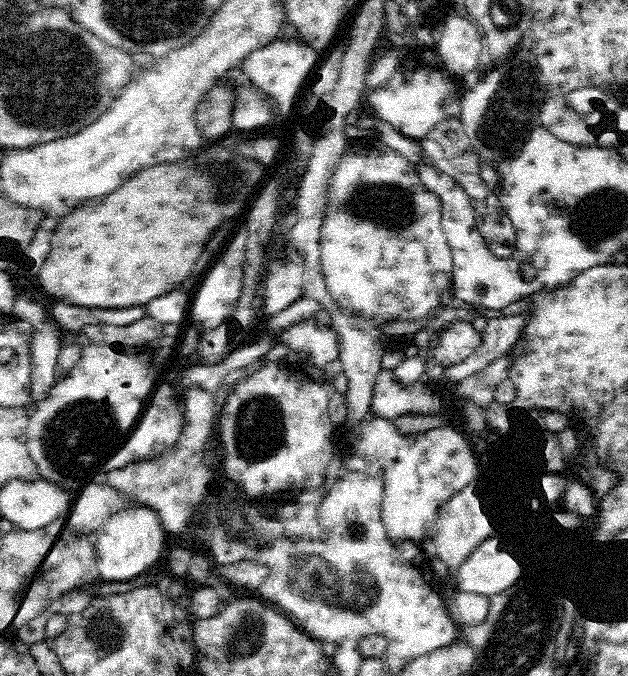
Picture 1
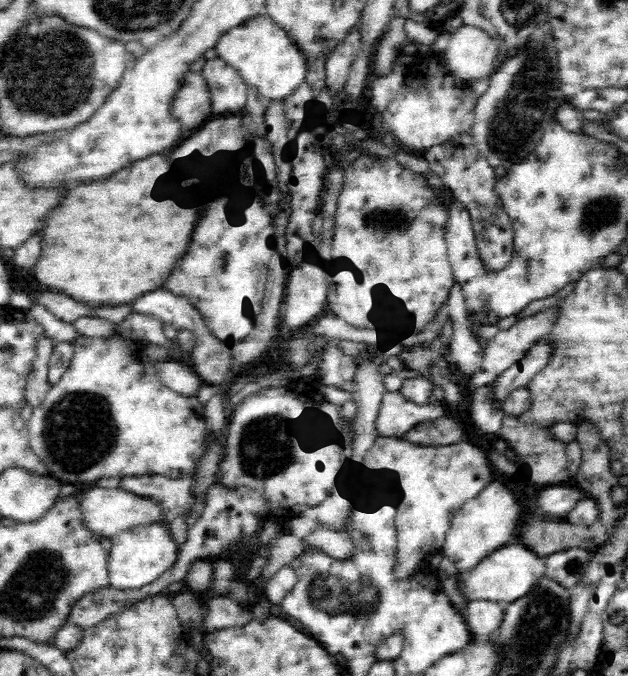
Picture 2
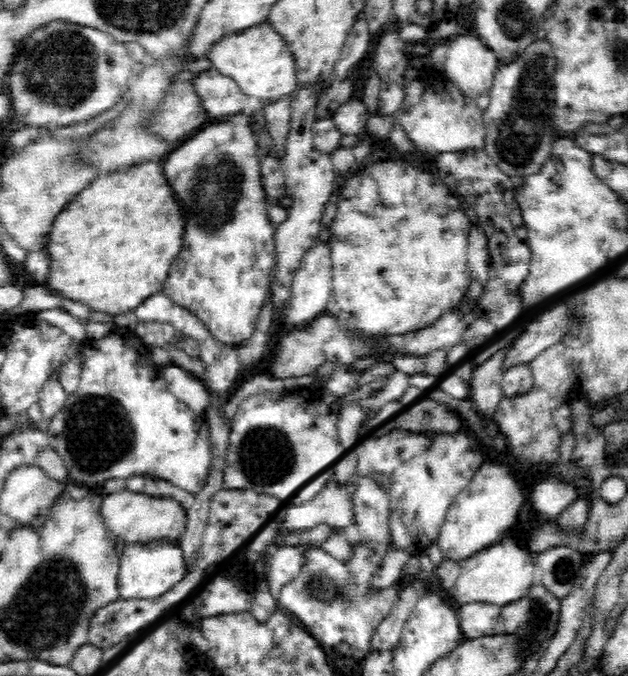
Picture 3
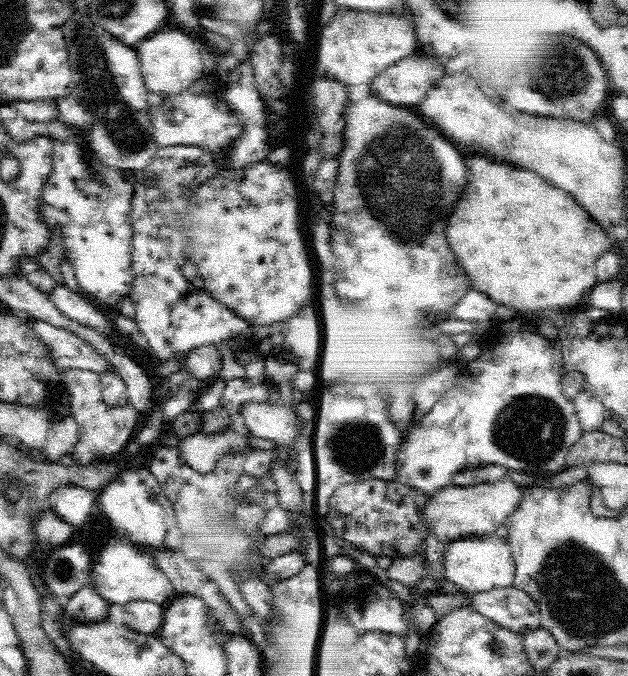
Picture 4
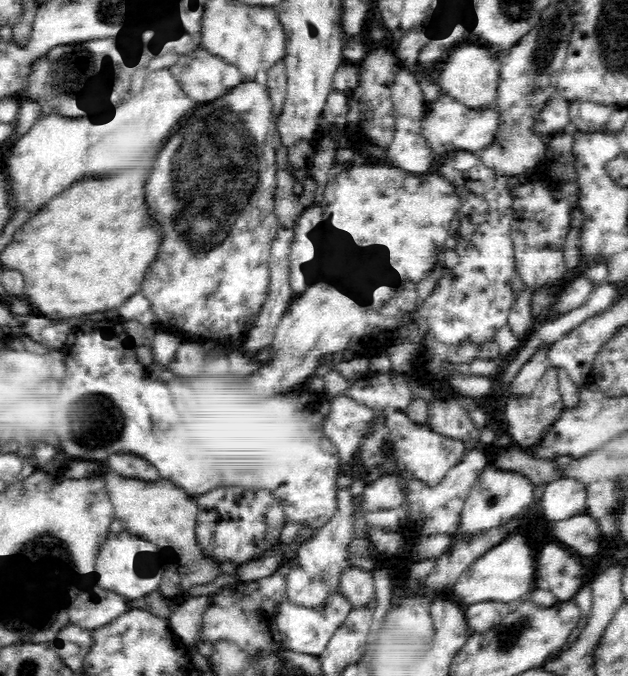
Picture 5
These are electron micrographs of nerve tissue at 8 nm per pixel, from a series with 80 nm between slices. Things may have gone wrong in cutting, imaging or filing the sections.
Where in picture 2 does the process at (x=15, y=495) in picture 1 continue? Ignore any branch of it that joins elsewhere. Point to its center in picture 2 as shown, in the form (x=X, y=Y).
(x=17, y=496)

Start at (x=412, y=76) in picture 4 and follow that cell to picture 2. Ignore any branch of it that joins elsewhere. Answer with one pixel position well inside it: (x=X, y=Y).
(x=229, y=92)

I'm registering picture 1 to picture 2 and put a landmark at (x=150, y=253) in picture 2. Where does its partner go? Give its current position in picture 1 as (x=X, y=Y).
(x=153, y=259)

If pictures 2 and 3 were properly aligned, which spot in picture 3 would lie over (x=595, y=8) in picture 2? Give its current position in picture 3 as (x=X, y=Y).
(x=586, y=29)

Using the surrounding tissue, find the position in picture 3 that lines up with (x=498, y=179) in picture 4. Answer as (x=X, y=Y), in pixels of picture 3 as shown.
(x=128, y=182)

